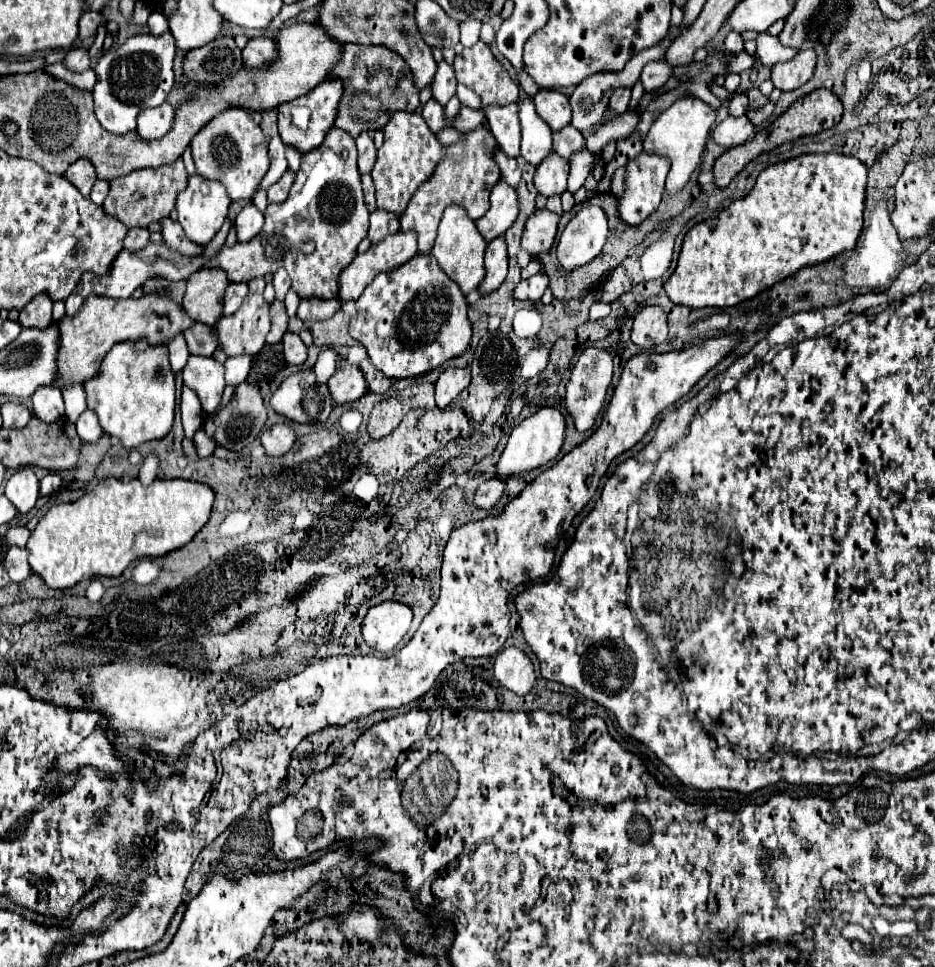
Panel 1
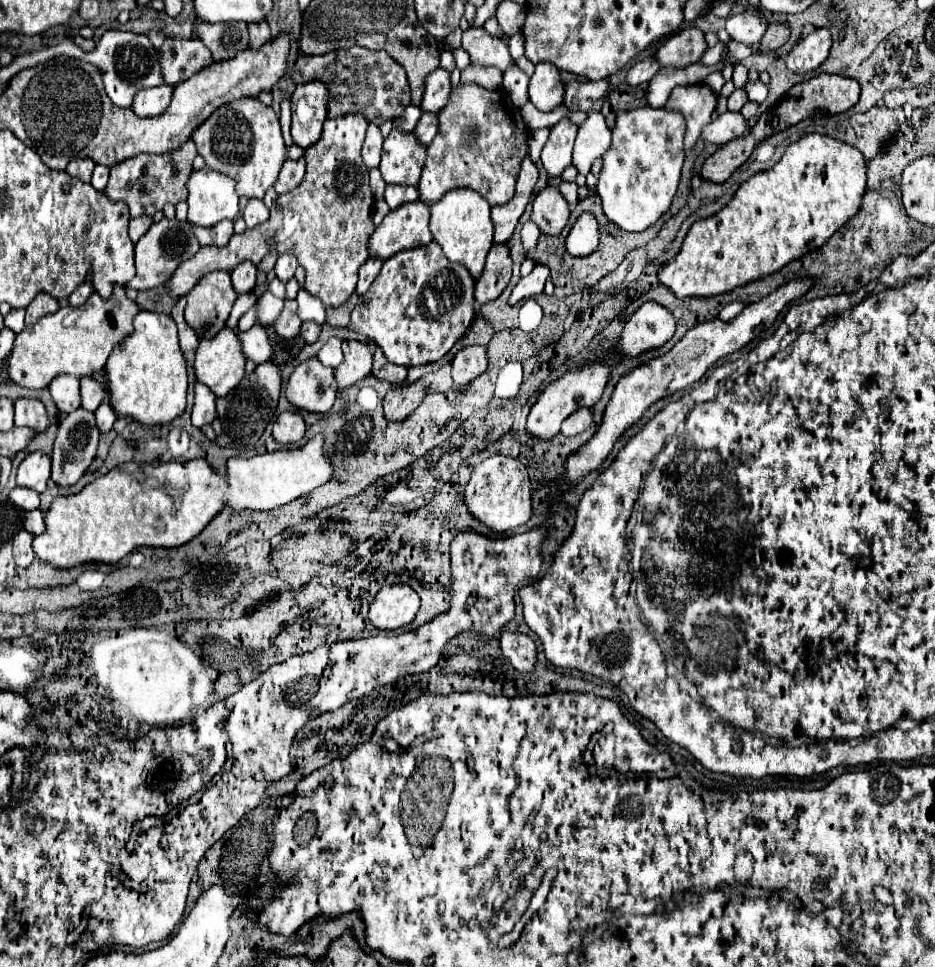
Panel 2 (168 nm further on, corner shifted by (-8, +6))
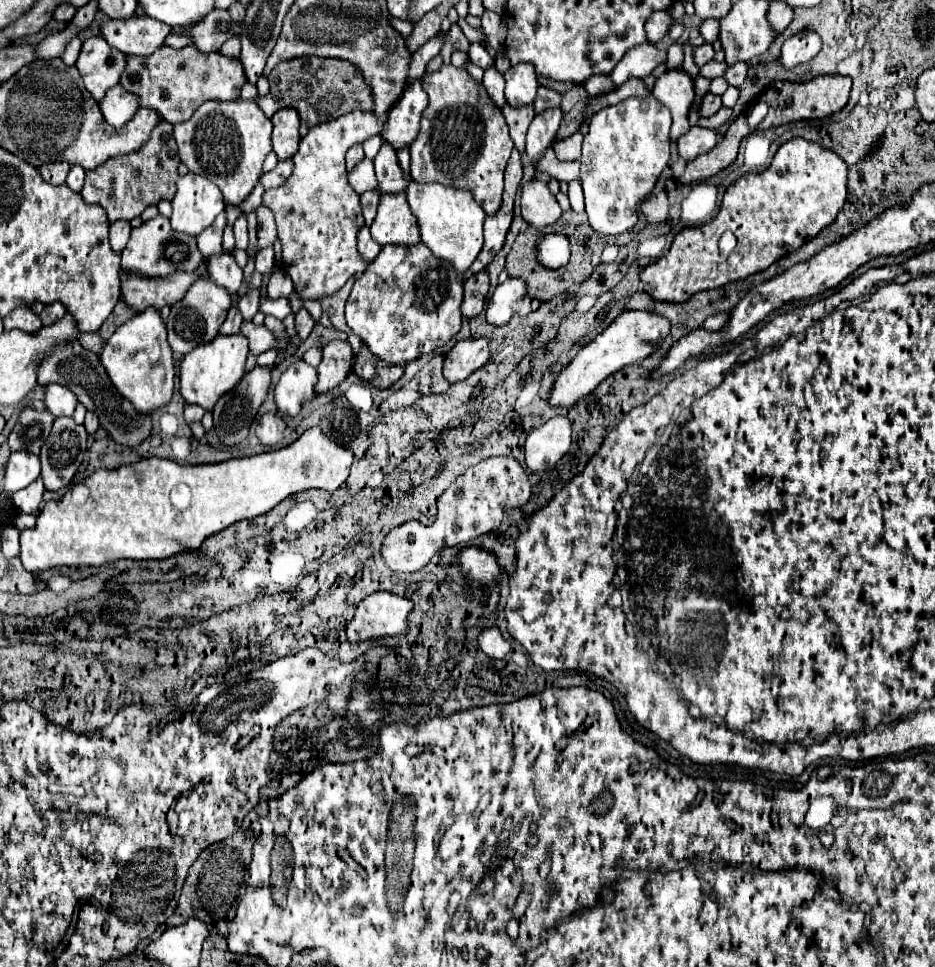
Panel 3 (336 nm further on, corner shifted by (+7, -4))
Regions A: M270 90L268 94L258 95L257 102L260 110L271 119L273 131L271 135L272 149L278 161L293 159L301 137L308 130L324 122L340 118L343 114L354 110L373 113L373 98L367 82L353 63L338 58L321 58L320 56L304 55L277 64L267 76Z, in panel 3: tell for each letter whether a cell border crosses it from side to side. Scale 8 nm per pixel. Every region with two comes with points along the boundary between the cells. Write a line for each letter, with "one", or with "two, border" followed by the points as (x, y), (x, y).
A: two, border (271, 118), (281, 108), (293, 108), (299, 118), (298, 132), (301, 136)

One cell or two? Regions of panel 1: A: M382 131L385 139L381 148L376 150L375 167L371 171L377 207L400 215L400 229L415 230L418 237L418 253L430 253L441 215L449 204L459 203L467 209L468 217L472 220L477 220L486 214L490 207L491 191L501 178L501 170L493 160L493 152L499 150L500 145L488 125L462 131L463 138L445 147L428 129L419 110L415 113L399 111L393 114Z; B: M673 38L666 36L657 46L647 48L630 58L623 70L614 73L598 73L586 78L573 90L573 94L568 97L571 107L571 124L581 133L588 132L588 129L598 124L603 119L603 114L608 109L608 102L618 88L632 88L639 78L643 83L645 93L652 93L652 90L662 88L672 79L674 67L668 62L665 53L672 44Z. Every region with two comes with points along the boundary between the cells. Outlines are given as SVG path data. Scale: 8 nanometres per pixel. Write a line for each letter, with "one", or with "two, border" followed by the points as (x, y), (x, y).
A: two, border (444, 147), (443, 154), (436, 162), (434, 169), (410, 195), (401, 215)
B: two, border (664, 57), (649, 61), (642, 68), (640, 77)

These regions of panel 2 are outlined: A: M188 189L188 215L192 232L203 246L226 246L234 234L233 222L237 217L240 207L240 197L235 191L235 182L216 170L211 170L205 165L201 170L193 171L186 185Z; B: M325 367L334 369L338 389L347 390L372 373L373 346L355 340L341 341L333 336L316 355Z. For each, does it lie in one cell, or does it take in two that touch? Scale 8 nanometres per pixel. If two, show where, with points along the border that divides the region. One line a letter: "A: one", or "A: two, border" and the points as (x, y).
A: two, border (233, 220), (222, 219), (208, 227), (196, 224), (191, 225)
B: two, border (342, 341), (341, 351), (343, 359), (334, 369)

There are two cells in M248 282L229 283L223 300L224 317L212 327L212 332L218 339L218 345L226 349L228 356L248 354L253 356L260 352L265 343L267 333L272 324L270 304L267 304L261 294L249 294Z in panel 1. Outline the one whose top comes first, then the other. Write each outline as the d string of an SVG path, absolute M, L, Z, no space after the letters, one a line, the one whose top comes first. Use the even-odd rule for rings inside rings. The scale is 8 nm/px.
M248 282L229 283L226 288L223 300L224 317L235 314L236 310L243 304L243 300L249 292Z
M247 293L239 310L236 310L232 316L222 317L211 330L218 339L218 345L226 349L228 356L239 354L253 356L263 349L271 324L270 304L267 304L261 294Z

